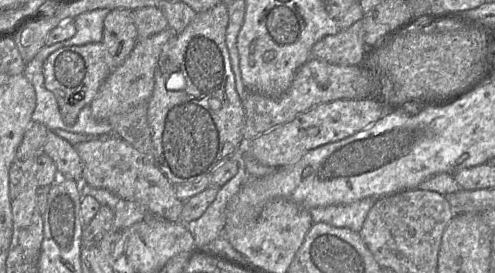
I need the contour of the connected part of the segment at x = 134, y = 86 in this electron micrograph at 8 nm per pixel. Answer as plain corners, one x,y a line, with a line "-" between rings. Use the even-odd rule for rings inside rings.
167,28
136,43
126,60
112,70
90,103
92,115
96,120
108,121
115,114
125,112
140,103
149,102
154,90
155,69
161,52
174,35
175,32

